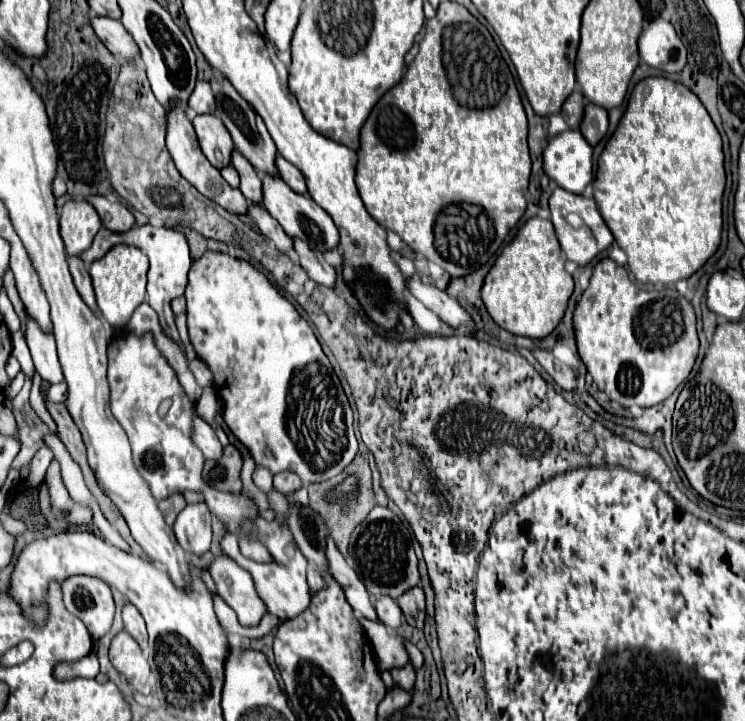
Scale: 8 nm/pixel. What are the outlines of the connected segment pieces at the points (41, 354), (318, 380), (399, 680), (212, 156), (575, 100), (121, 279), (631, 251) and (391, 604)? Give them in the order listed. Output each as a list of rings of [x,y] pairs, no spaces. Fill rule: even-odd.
[[[28,318],[28,330],[26,330],[26,342],[32,354],[32,360],[36,364],[36,372],[42,376],[42,380],[50,384],[58,384],[64,380],[62,368],[58,362],[56,346],[54,346],[54,334],[44,334],[30,318]]]
[[[206,250],[198,260],[192,262],[190,272],[188,272],[188,284],[186,284],[186,316],[188,316],[188,334],[190,334],[190,342],[196,350],[196,356],[208,364],[210,372],[214,374],[214,392],[216,396],[222,400],[222,418],[228,424],[228,428],[232,430],[232,434],[250,450],[252,458],[270,468],[272,474],[278,474],[282,470],[292,470],[302,478],[302,484],[312,484],[312,482],[324,482],[336,474],[340,474],[356,456],[358,452],[358,442],[354,436],[354,426],[352,426],[352,410],[348,404],[348,398],[342,390],[342,384],[338,380],[338,376],[332,370],[330,360],[326,358],[326,354],[322,352],[320,342],[314,336],[314,330],[310,328],[310,324],[298,314],[298,310],[294,308],[294,304],[284,298],[278,288],[266,278],[266,274],[262,274],[258,268],[254,268],[250,262],[228,256],[224,252],[214,252],[214,250]]]
[[[408,664],[406,668],[392,670],[392,678],[394,678],[394,682],[396,682],[398,686],[402,686],[406,692],[412,692],[412,690],[414,690],[414,680],[416,680],[416,676],[414,676],[412,664]]]
[[[214,114],[194,116],[194,130],[196,130],[198,144],[202,148],[202,154],[208,158],[208,162],[218,170],[228,166],[234,144],[222,120]]]
[[[574,90],[570,94],[570,98],[564,102],[560,114],[570,128],[574,128],[574,130],[580,128],[580,122],[584,118],[584,96],[582,96],[580,90]]]
[[[114,246],[106,256],[96,260],[90,266],[90,276],[94,282],[94,292],[98,300],[100,314],[112,328],[124,328],[132,316],[132,312],[144,302],[146,296],[146,272],[148,272],[148,258],[142,250],[134,246]]]
[[[654,76],[638,82],[628,108],[608,140],[594,180],[594,200],[616,242],[628,256],[628,270],[638,282],[674,284],[690,278],[718,250],[722,240],[722,196],[726,188],[722,138],[694,92],[680,82]]]
[[[388,596],[378,598],[378,602],[376,602],[376,614],[378,614],[378,618],[382,620],[384,626],[388,626],[392,630],[400,628],[402,612],[400,612],[400,606],[396,604],[396,600],[392,600]]]

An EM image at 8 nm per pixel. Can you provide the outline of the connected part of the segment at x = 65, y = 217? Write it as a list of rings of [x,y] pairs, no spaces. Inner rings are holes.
[[[68,200],[60,212],[60,232],[68,256],[82,254],[94,240],[102,222],[92,204],[84,200]]]

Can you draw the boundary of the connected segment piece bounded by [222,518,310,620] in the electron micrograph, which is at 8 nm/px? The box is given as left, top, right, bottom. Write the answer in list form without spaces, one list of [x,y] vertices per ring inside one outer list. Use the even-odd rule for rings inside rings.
[[[274,518],[272,522],[258,520],[256,526],[258,526],[260,540],[266,544],[266,548],[274,556],[272,564],[258,564],[254,560],[244,558],[240,554],[240,548],[238,548],[238,538],[232,536],[232,534],[224,536],[222,552],[228,554],[232,560],[236,560],[240,566],[244,566],[252,574],[252,578],[256,582],[256,590],[258,590],[260,598],[266,602],[270,614],[278,616],[280,620],[296,618],[302,610],[306,610],[310,606],[310,588],[308,588],[308,582],[306,582],[308,562],[306,562],[306,558],[302,558],[302,552],[298,550],[298,546],[294,546],[294,538],[292,538],[290,528],[286,526],[286,522],[280,522],[278,518]]]

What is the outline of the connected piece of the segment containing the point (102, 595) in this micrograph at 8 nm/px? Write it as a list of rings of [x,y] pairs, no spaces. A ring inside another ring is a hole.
[[[70,576],[62,582],[64,604],[68,612],[78,616],[94,640],[102,638],[114,618],[114,600],[110,586],[94,576]]]

